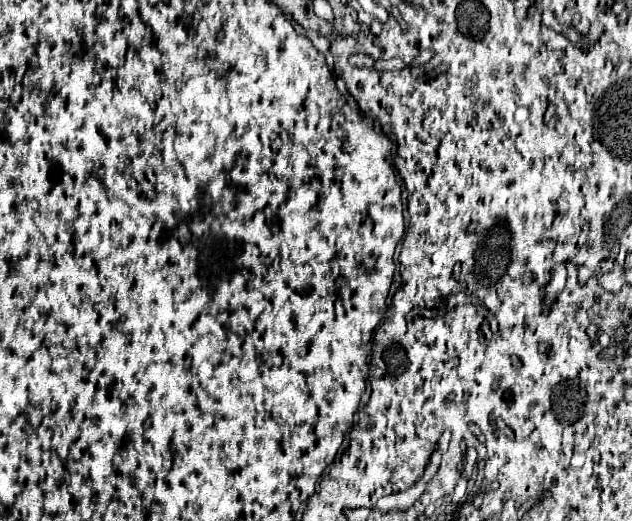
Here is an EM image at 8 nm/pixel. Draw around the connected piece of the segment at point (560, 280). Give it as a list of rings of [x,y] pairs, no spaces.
[[[555,268],[552,272],[550,283],[548,283],[544,291],[546,293],[546,310],[547,312],[551,308],[553,302],[556,300],[560,292],[565,287],[567,281],[567,273],[566,272],[559,272],[557,268]]]

